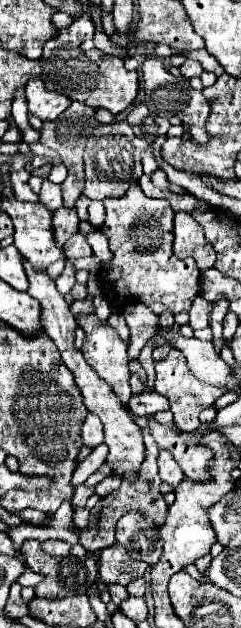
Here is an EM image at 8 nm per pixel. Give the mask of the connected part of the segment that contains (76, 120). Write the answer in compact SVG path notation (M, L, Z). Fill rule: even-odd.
M74 101L68 107L68 111L64 111L58 119L54 119L50 123L44 121L44 125L40 129L40 143L44 143L46 147L54 149L60 155L62 163L68 167L68 177L62 183L62 195L64 195L64 205L70 207L70 209L76 205L76 201L78 201L78 197L82 195L82 189L84 189L84 163L82 163L82 153L84 153L86 137L98 127L98 121L94 119L94 111L96 109Z

